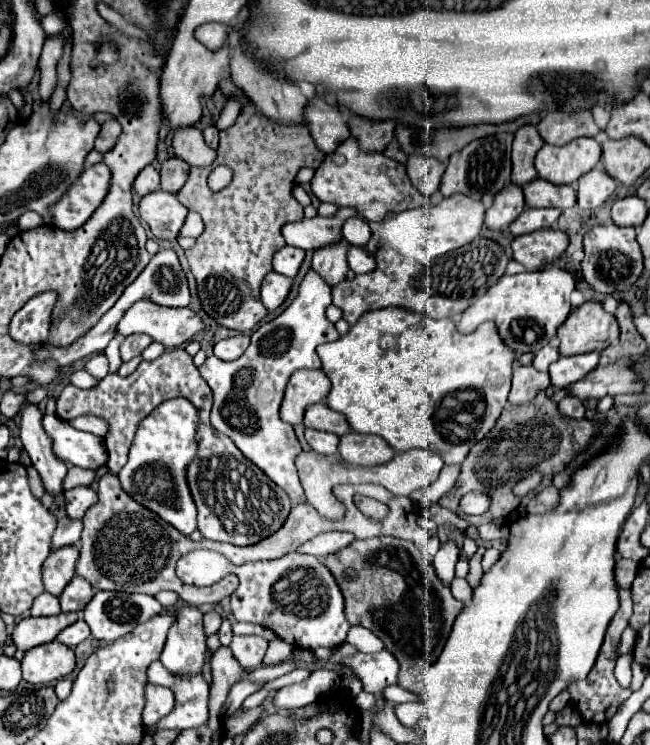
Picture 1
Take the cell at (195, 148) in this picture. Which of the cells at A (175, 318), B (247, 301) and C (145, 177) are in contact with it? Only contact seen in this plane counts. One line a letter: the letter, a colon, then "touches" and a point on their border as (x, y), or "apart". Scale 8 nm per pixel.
A: apart
B: touches (207, 165)
C: apart

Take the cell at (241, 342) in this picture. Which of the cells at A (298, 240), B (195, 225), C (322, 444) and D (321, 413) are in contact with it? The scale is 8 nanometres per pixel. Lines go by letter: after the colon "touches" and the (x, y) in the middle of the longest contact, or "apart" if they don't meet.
A: apart
B: apart
C: apart
D: apart

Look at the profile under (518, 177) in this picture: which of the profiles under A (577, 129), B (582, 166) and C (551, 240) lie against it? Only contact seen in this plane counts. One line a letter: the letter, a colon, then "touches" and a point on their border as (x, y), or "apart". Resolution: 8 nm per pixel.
A: touches (538, 132)
B: touches (534, 160)
C: apart

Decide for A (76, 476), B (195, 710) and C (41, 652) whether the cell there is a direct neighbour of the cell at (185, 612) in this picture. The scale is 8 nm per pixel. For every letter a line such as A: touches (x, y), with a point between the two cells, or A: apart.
A: apart
B: touches (174, 672)
C: apart

